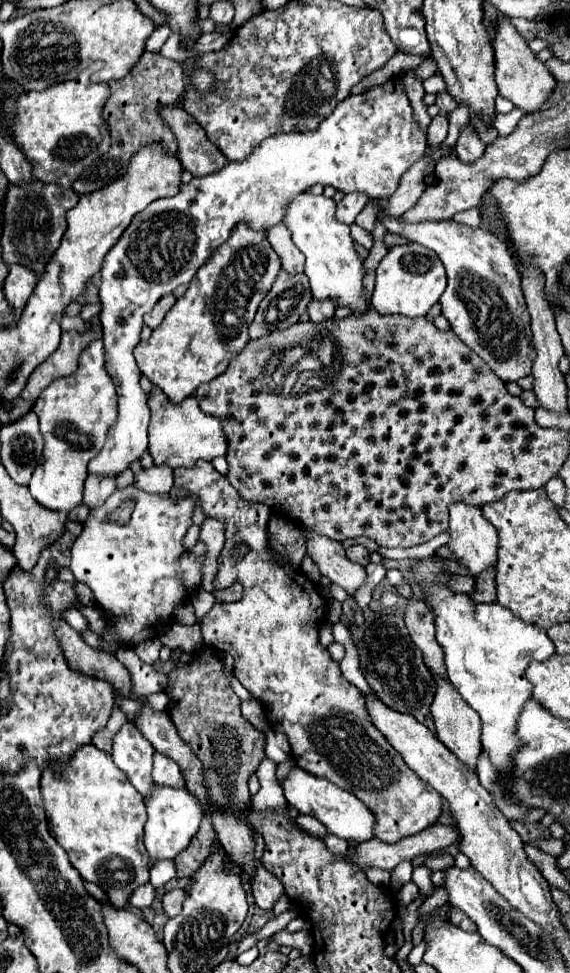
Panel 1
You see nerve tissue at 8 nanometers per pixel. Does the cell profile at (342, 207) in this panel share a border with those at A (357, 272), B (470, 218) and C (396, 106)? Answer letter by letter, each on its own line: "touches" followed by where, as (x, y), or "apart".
A: touches (337, 219)
B: apart
C: touches (357, 192)

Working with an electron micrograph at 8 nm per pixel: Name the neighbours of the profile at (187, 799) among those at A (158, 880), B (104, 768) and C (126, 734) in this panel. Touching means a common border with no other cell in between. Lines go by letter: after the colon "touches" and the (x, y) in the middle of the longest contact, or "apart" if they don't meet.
A: touches (161, 861)
B: touches (143, 834)
C: touches (152, 793)

